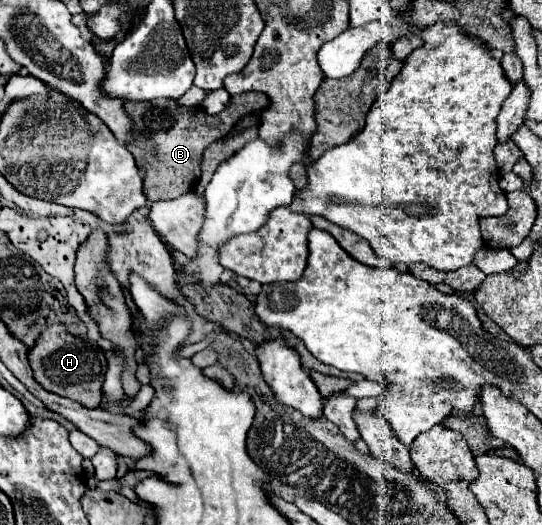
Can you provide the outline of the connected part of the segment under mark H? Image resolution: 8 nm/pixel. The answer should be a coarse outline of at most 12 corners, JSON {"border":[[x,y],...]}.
{"border":[[49,326],[29,350],[49,392],[99,408],[107,358]]}

